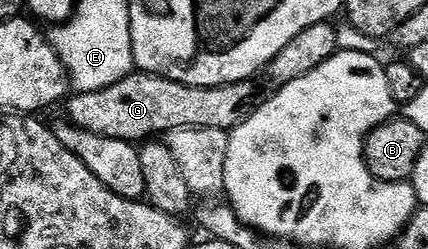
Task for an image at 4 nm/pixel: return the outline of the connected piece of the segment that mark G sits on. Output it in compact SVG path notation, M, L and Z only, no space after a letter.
M326 21L303 29L299 37L283 45L270 63L262 71L256 71L250 79L222 87L192 87L162 75L134 73L123 77L123 81L115 81L115 85L107 85L107 89L70 94L64 104L69 114L66 116L68 122L74 123L79 129L87 129L87 133L115 137L115 141L127 141L134 145L183 129L232 129L264 103L271 101L279 89L291 85L291 81L299 81L299 77L311 73L311 69L319 69L319 65L336 55L338 50L337 27Z

